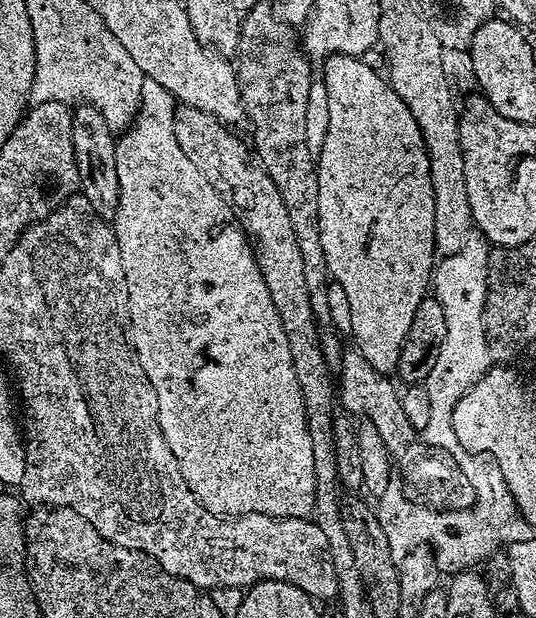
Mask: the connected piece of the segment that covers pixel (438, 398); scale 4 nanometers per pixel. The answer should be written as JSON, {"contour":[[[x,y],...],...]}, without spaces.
{"contour":[[[471,236],[460,252],[445,255],[434,268],[432,294],[438,299],[444,312],[444,324],[448,328],[444,348],[440,348],[440,360],[436,360],[436,368],[432,368],[424,383],[431,400],[434,422],[446,422],[446,418],[452,418],[450,402],[454,402],[454,398],[460,400],[458,394],[466,395],[492,365],[484,328],[490,251],[491,247],[485,238]]]}

